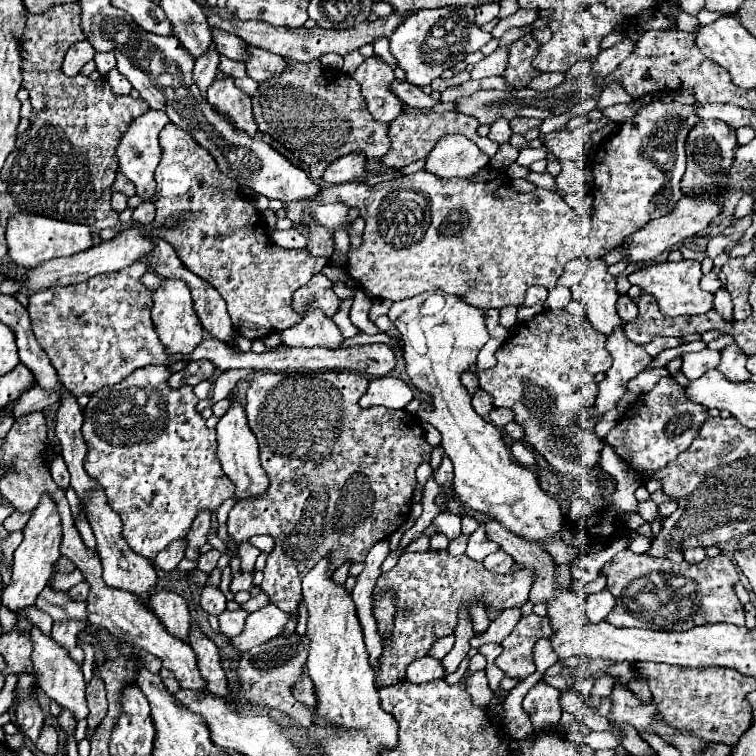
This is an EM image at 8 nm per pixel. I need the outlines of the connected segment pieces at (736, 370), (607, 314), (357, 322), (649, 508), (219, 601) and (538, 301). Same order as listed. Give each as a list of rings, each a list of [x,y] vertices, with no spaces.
[[[733,343],[733,345],[727,345],[721,349],[721,361],[719,361],[717,369],[727,379],[733,379],[733,383],[741,383],[741,381],[747,381],[751,377],[751,373],[745,369],[745,361],[747,361],[747,357]]]
[[[589,259],[587,273],[581,281],[585,287],[581,295],[581,303],[587,309],[587,317],[591,325],[603,333],[609,335],[613,327],[621,325],[623,321],[617,315],[615,303],[617,303],[617,291],[615,291],[615,277],[609,275],[607,265],[603,259]]]
[[[357,289],[355,299],[353,299],[353,307],[351,307],[349,315],[351,315],[353,325],[359,331],[363,331],[367,335],[377,335],[379,329],[375,327],[373,321],[369,321],[369,309],[371,309],[371,305],[373,305],[373,299],[363,289]]]
[[[641,501],[637,511],[639,511],[639,515],[641,515],[645,521],[649,521],[649,523],[655,521],[657,515],[659,515],[659,513],[657,513],[657,505],[655,505],[653,501]]]
[[[207,585],[201,593],[201,607],[211,615],[219,615],[225,609],[225,595],[221,593],[221,589],[215,585]]]
[[[531,287],[525,295],[525,305],[543,305],[547,299],[547,289],[545,287]]]

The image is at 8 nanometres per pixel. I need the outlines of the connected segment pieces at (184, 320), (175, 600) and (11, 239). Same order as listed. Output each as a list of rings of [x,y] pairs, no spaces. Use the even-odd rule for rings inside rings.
[[[163,279],[161,285],[153,291],[153,309],[151,309],[151,319],[155,323],[157,335],[165,349],[171,353],[191,353],[203,339],[203,327],[197,319],[197,313],[193,309],[191,293],[187,283],[177,281],[177,279]]]
[[[159,591],[153,597],[149,597],[149,609],[157,615],[157,619],[161,621],[169,635],[183,641],[187,639],[191,615],[181,595],[173,591]]]
[[[17,213],[9,219],[7,223],[7,249],[9,249],[9,257],[25,269],[35,267],[41,261],[49,261],[55,257],[69,257],[75,255],[79,251],[87,251],[91,247],[91,233],[89,227],[85,225],[75,225],[75,223],[65,223],[65,221],[57,221],[51,217],[43,217],[43,215],[23,215]]]

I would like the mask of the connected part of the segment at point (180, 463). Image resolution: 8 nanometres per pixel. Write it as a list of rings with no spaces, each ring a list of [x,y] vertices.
[[[165,365],[137,369],[121,383],[101,387],[83,409],[83,437],[87,441],[85,471],[103,485],[109,505],[123,521],[123,539],[145,559],[155,559],[173,539],[183,539],[199,511],[215,511],[225,499],[233,497],[233,483],[221,471],[217,459],[217,433],[205,427],[205,419],[195,409],[199,399],[193,387],[169,387],[171,373]]]

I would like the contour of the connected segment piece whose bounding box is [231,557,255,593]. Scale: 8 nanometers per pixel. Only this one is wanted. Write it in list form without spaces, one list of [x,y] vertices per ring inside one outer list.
[[[231,559],[231,571],[233,571],[233,581],[231,581],[231,591],[237,593],[237,591],[251,591],[253,587],[253,575],[255,571],[249,571],[249,573],[241,573],[239,569],[239,559]]]

